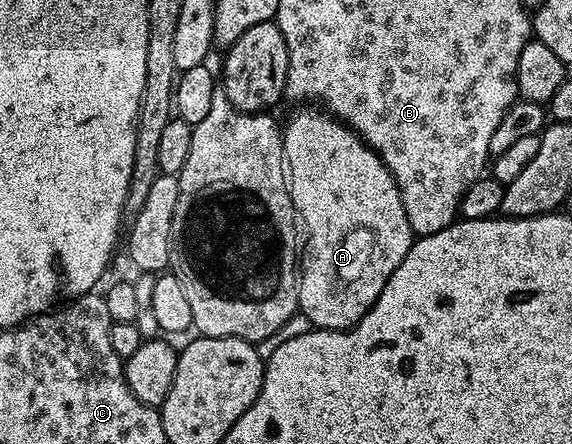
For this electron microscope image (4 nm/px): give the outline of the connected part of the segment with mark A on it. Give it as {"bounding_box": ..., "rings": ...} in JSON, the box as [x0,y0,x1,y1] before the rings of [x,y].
{"bounding_box":[282,109,414,331],"rings":[[[300,109],[297,111],[300,112],[288,124],[286,122],[283,124],[282,134],[284,136],[284,161],[290,172],[288,189],[292,193],[292,204],[296,206],[297,216],[302,220],[303,230],[304,227],[308,230],[308,252],[305,255],[303,252],[302,266],[298,271],[300,281],[299,310],[306,317],[310,317],[313,328],[325,331],[342,331],[345,327],[353,327],[378,301],[386,281],[390,281],[394,269],[398,269],[398,265],[402,265],[406,253],[412,248],[414,242],[412,226],[406,217],[406,209],[402,205],[402,193],[398,189],[395,177],[392,176],[385,163],[364,144],[364,140],[352,128],[329,114],[327,110]]]}

